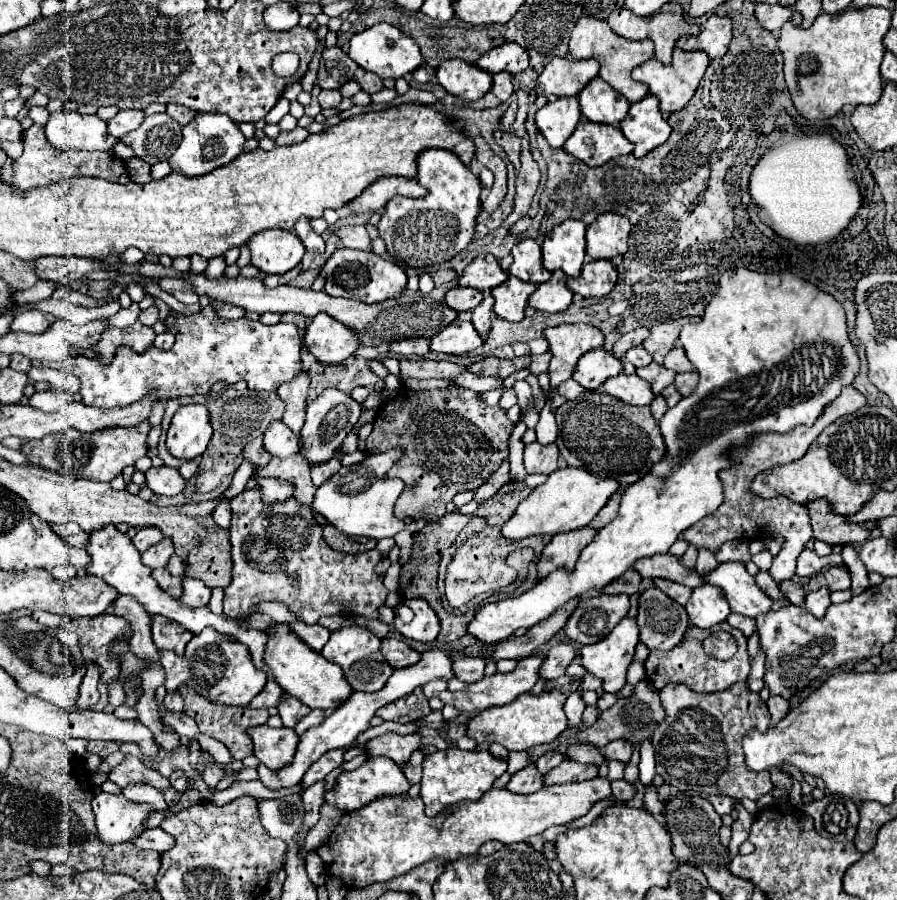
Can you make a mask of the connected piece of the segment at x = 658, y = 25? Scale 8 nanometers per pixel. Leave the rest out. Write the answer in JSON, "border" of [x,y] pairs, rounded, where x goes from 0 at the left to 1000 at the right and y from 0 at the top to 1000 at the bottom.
{"border":[[[689,9],[678,18],[678,27],[689,40],[698,44],[725,42],[731,49],[731,64],[738,71],[747,69],[751,49],[758,40],[780,38],[780,31],[776,27],[767,27],[758,11],[731,13],[722,20],[713,20],[700,9]]]}

